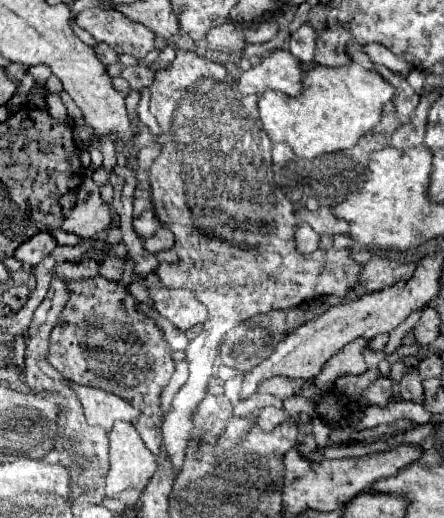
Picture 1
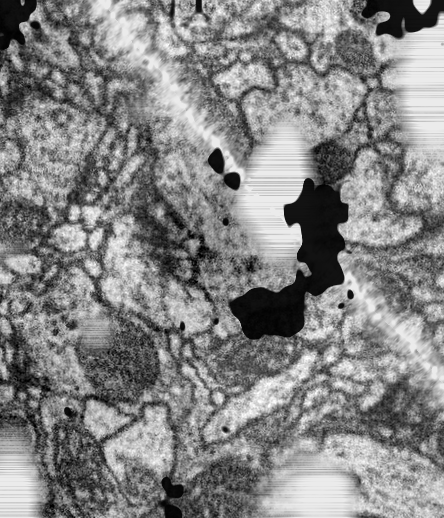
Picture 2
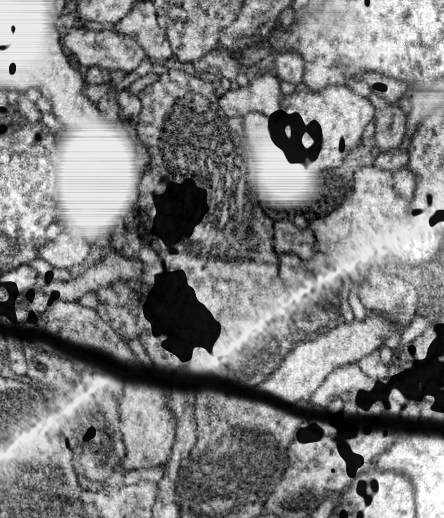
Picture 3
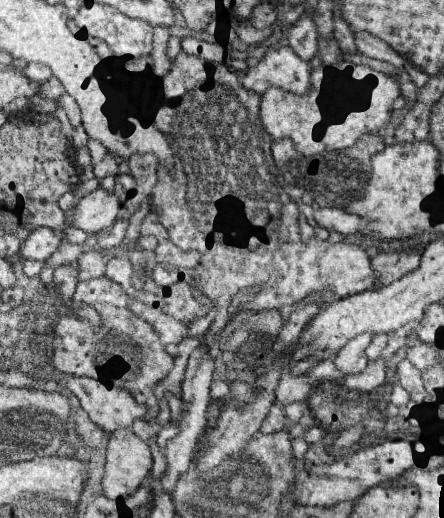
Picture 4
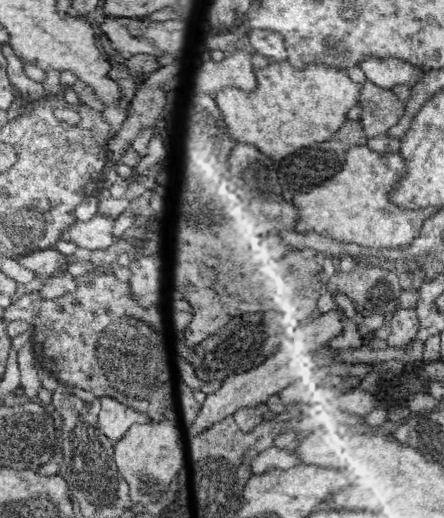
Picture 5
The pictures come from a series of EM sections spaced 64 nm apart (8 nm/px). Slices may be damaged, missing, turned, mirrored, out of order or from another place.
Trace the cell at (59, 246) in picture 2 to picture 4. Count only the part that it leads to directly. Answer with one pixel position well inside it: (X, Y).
(99, 210)

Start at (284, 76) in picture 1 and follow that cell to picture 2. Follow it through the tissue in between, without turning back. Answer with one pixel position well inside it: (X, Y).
(240, 77)

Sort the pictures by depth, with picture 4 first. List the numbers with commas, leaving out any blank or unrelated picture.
4, 1, 3, 5, 2

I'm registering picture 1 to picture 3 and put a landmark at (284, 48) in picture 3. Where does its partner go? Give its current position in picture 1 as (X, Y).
(296, 27)

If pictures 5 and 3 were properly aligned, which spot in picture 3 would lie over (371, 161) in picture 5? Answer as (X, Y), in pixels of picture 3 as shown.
(375, 184)

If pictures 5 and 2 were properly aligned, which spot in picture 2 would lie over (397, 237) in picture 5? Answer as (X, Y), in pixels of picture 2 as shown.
(404, 236)

